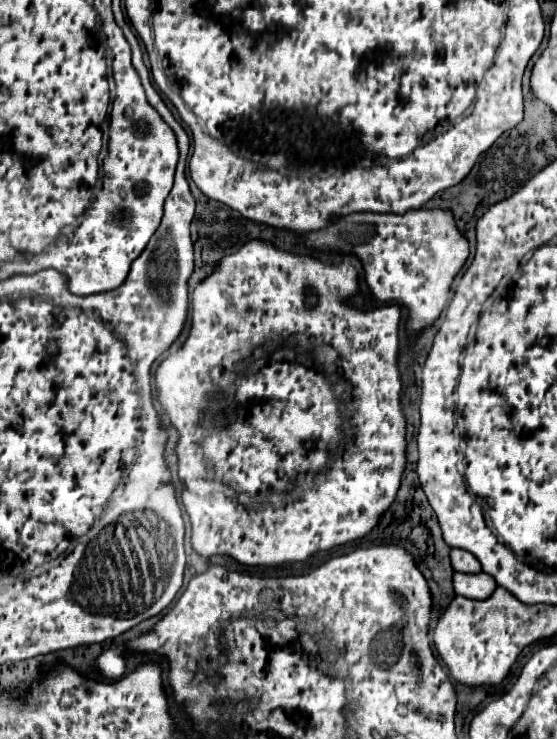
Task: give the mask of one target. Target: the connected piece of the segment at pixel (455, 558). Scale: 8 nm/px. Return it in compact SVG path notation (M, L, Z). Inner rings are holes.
M452 549L450 559L452 559L454 571L460 571L460 573L480 573L482 571L476 557L472 553L462 551L462 549Z

